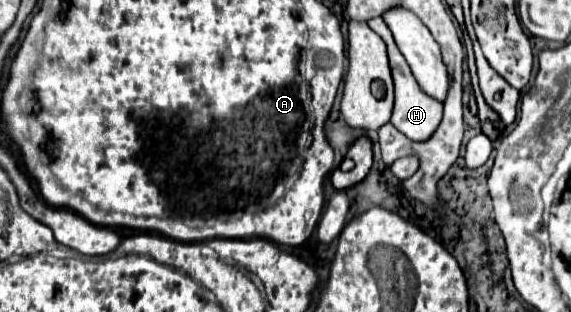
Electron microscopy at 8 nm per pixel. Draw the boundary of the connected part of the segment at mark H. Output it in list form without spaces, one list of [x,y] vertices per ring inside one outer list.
[[[378,17],[378,19],[370,19],[368,25],[372,27],[372,31],[376,31],[376,33],[384,39],[384,43],[386,43],[386,47],[388,47],[388,59],[390,59],[390,67],[392,67],[394,93],[396,93],[394,113],[392,113],[390,123],[392,123],[400,133],[404,133],[408,139],[422,143],[422,141],[430,139],[430,135],[434,135],[434,131],[438,129],[438,125],[440,125],[440,121],[442,121],[442,103],[438,103],[436,99],[424,95],[424,91],[418,87],[418,83],[416,83],[416,79],[414,79],[414,75],[412,75],[412,71],[410,71],[404,55],[398,51],[396,43],[394,43],[394,37],[392,37],[392,31],[386,27],[384,19],[380,19],[380,17]]]

